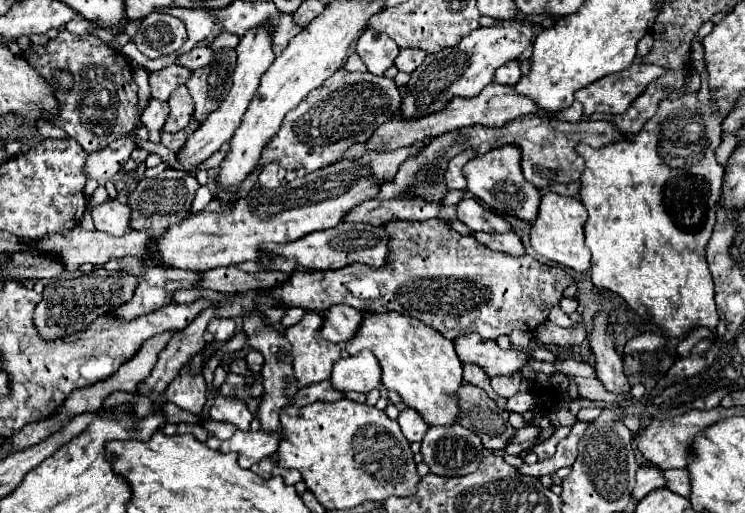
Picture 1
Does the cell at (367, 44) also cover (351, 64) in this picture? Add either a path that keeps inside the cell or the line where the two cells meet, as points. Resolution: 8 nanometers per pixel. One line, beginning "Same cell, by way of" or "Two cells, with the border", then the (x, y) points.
Two cells, with the border (354, 51), (358, 53), (358, 55), (360, 55), (362, 61), (364, 61), (364, 63), (366, 64), (366, 67), (368, 67), (368, 72)

